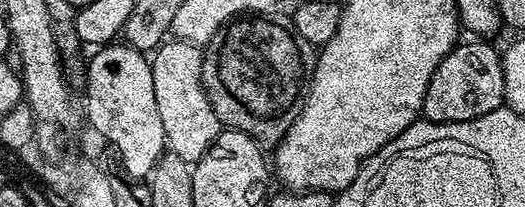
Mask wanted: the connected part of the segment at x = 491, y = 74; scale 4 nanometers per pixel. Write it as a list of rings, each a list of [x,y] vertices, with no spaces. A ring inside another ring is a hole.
[[[486,40],[463,41],[440,60],[428,92],[424,96],[421,117],[428,122],[467,122],[476,120],[504,104],[504,72],[502,54],[494,51]]]

